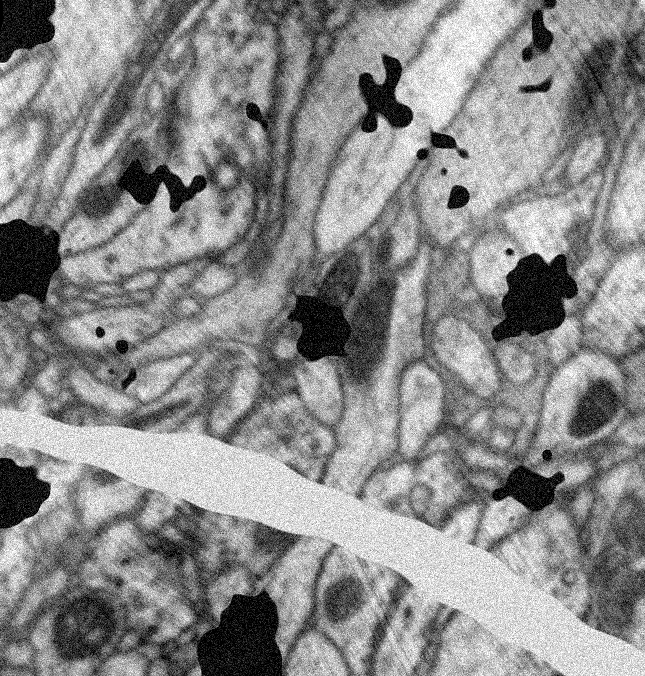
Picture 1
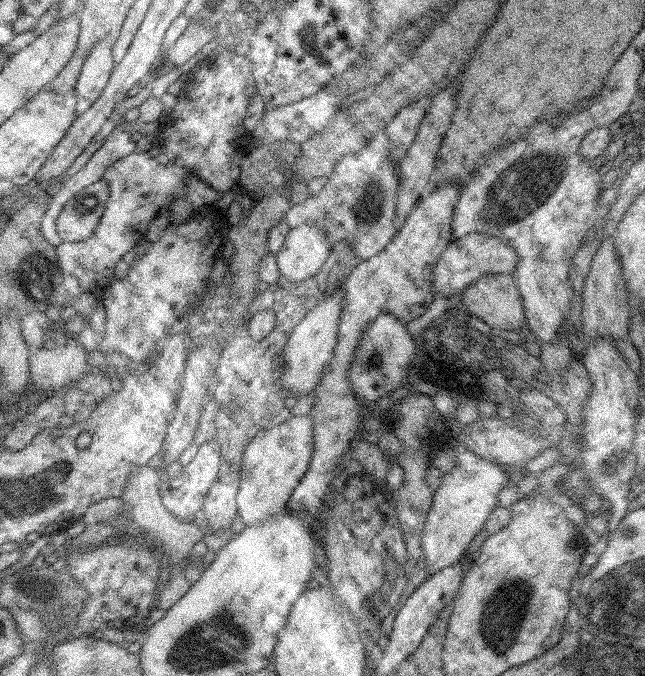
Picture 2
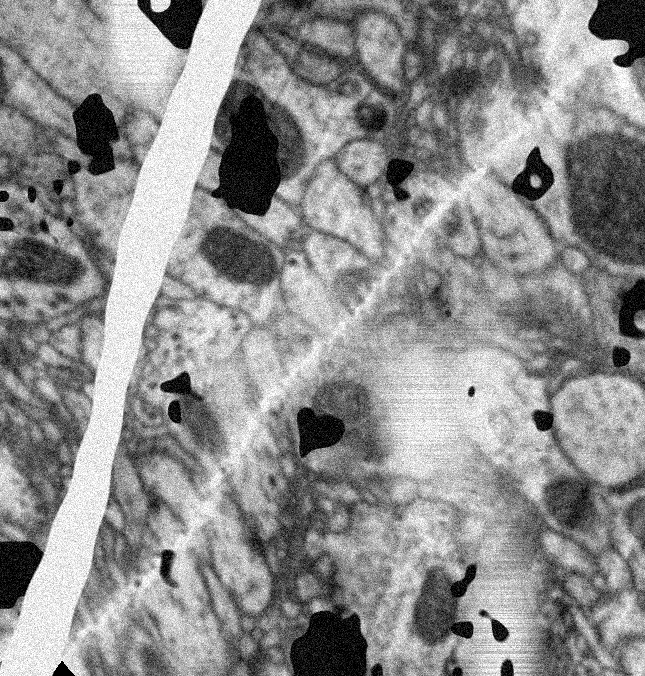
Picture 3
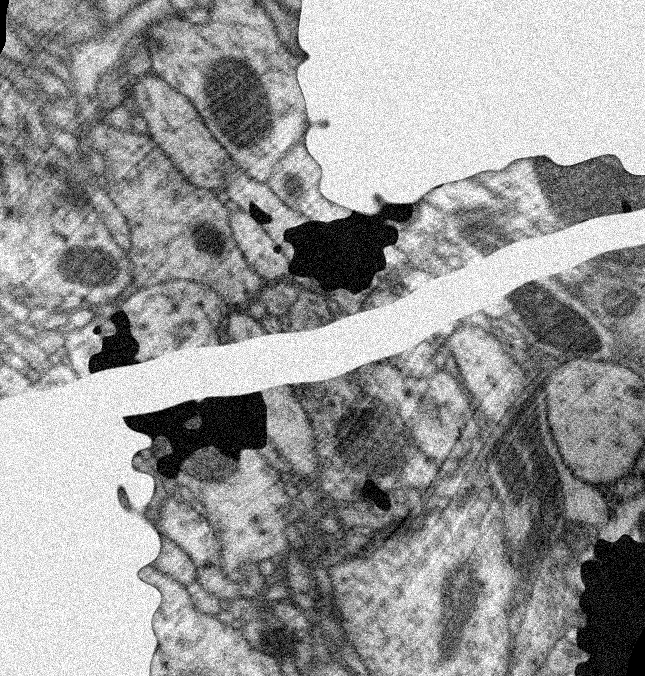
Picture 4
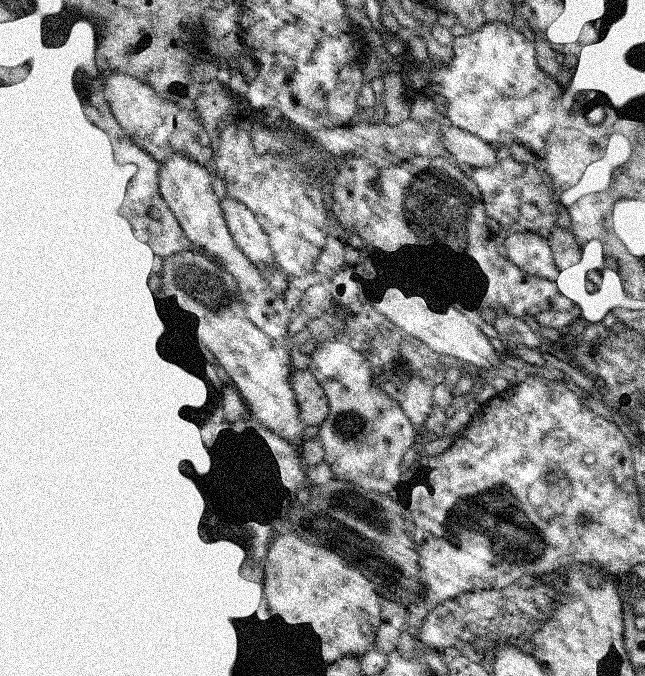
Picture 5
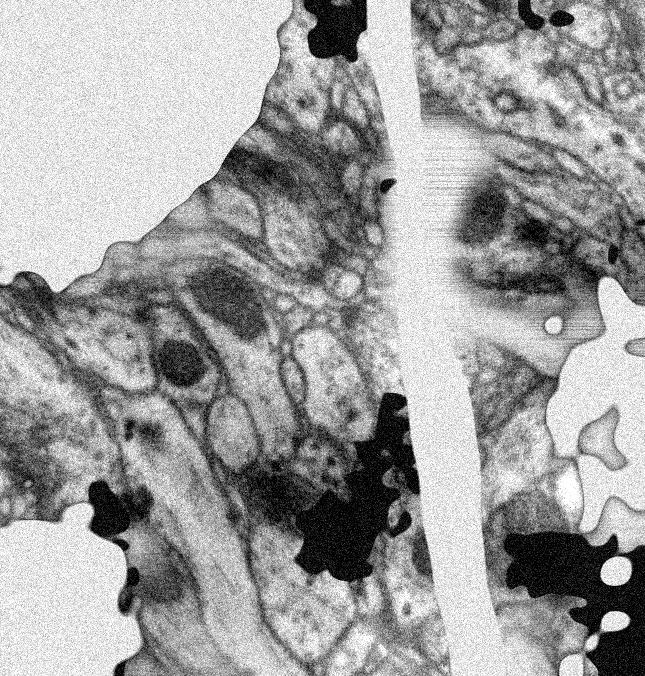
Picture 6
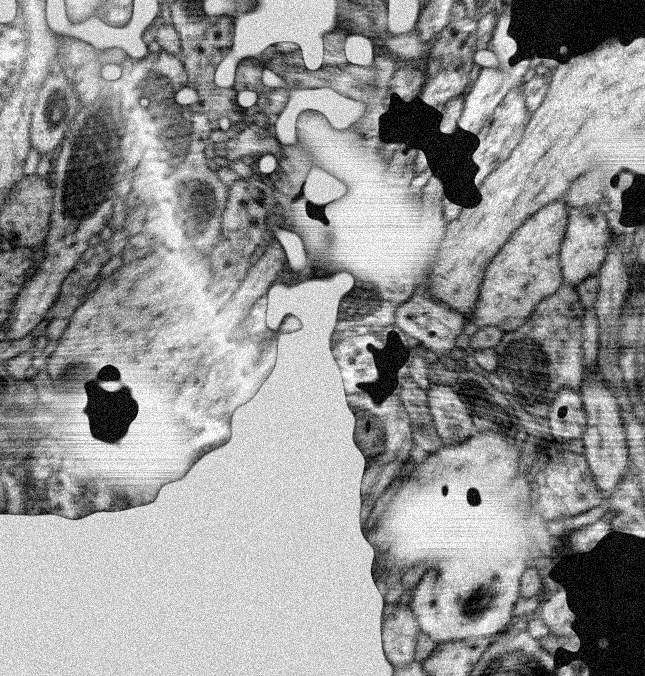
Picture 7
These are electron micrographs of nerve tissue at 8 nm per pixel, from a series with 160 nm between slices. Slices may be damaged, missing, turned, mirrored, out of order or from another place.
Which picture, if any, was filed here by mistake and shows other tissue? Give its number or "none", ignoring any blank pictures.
7

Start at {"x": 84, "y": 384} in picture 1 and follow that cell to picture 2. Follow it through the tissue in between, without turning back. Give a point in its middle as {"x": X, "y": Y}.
{"x": 142, "y": 487}

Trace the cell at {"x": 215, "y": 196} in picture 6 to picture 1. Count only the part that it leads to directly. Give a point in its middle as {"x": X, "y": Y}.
{"x": 319, "y": 386}

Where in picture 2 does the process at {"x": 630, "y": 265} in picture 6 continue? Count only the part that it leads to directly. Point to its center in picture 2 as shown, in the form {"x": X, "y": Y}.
{"x": 81, "y": 214}

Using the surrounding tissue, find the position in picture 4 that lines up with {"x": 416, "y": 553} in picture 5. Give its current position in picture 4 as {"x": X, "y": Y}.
{"x": 520, "y": 499}

